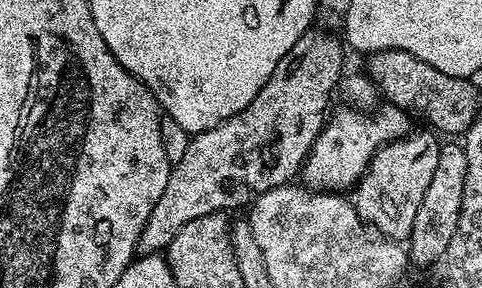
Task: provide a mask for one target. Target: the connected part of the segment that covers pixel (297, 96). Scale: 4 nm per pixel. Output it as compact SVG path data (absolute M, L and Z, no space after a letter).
M308 32L285 52L285 56L273 68L273 76L265 80L265 88L253 96L253 100L241 112L229 116L217 128L209 128L203 134L196 134L190 139L185 156L179 163L172 165L169 184L165 184L165 192L161 192L161 200L153 204L153 212L149 212L149 220L145 220L143 231L139 237L140 255L159 254L166 251L167 245L189 224L189 220L197 220L197 216L209 216L220 212L232 212L238 206L250 207L255 199L265 192L284 185L288 180L300 173L303 161L311 150L312 144L323 130L328 117L327 105L331 102L331 93L336 93L341 79L344 77L343 50L345 46L338 37L331 34L315 34Z

